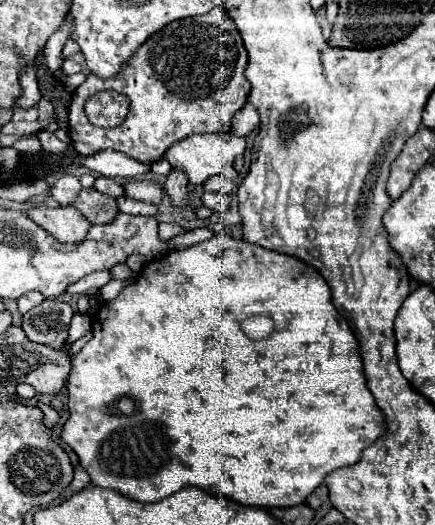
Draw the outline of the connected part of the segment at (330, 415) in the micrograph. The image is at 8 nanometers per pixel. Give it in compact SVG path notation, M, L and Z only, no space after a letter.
M215 234L215 236L211 236L205 242L193 244L189 248L185 248L185 250L171 250L163 258L149 262L133 284L127 284L117 294L117 298L113 298L111 302L107 302L107 304L103 304L99 308L99 312L93 318L93 336L91 336L91 340L81 348L79 354L75 354L71 358L71 362L73 362L71 364L71 372L67 376L67 394L69 394L67 410L69 410L69 418L61 426L59 438L65 444L69 444L73 448L73 452L79 456L79 462L85 468L85 472L89 474L93 486L115 490L115 492L123 494L125 498L137 500L137 502L157 502L157 500L163 500L163 498L175 494L177 490L183 490L187 486L195 486L195 488L201 488L201 490L215 490L215 492L219 492L219 496L223 496L227 500L233 500L233 502L237 502L241 506L255 506L255 508L289 508L289 506L297 506L297 504L303 504L307 500L307 496L325 480L325 476L329 472L333 472L337 468L343 468L343 466L355 464L361 458L361 452L367 446L371 446L385 432L383 414L381 414L381 410L377 410L377 406L373 402L373 396L367 390L367 384L365 384L365 378L363 378L361 360L357 356L357 338L355 338L349 322L335 310L335 306L331 302L331 290L329 290L327 282L323 280L323 276L315 274L309 264L301 262L295 256L285 256L285 254L279 254L279 252L269 252L269 250L263 250L263 248L257 248L257 246L249 246L247 242L235 240L235 238L227 236L227 234Z

